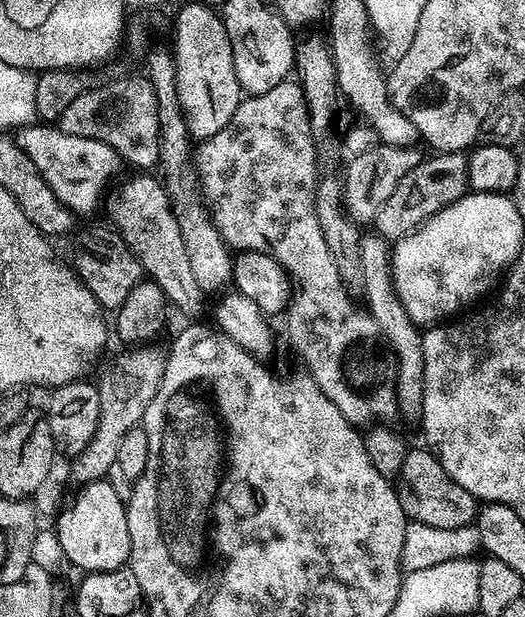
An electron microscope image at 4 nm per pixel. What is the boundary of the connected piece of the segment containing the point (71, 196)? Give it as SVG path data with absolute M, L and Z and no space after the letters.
M52 124L23 126L16 139L26 156L34 160L34 168L38 168L54 196L58 196L61 204L76 216L95 212L96 205L99 202L101 205L109 189L108 177L122 166L122 159L113 146L98 140L86 140L82 136L70 136Z

